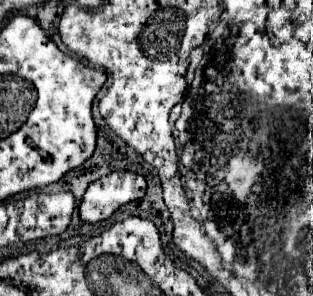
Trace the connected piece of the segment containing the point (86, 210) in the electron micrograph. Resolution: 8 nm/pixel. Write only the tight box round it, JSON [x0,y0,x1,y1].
[80,172,146,222]

